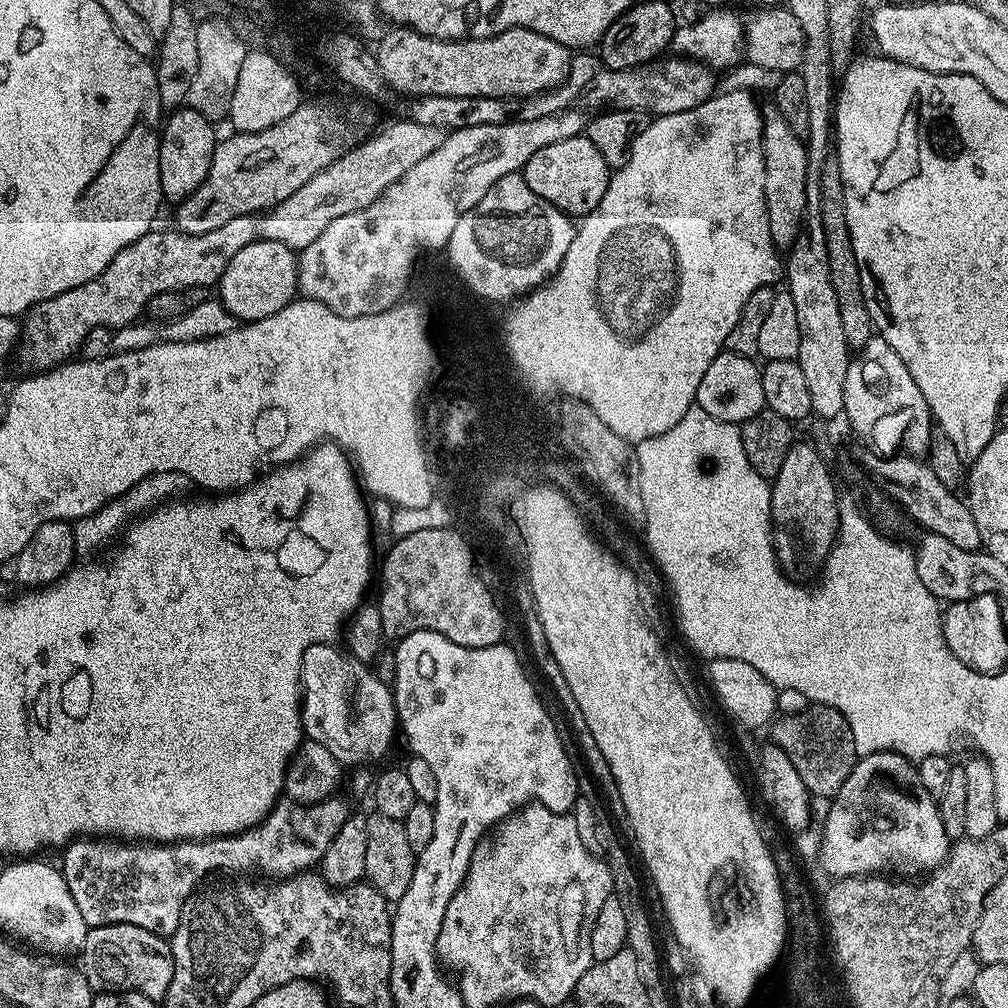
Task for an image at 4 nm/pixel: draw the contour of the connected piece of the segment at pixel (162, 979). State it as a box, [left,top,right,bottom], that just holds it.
[78,924,174,1002]

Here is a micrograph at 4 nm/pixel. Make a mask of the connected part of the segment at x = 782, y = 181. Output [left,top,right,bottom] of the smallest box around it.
[762,106,808,250]

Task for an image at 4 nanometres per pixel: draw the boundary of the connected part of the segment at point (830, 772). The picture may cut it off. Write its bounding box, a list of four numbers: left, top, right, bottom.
[771,706,858,798]

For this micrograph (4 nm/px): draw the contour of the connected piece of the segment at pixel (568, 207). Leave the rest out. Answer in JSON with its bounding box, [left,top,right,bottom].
[522,134,610,218]

